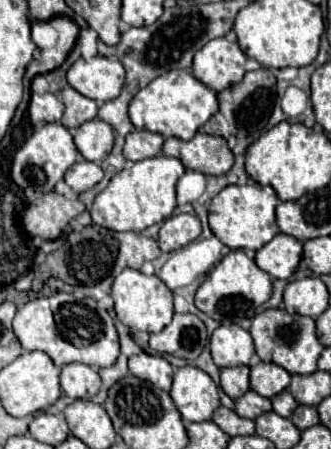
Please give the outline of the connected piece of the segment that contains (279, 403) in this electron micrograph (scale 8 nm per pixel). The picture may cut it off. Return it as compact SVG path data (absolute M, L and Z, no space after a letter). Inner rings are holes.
M284 389L282 393L272 397L272 407L280 417L290 417L294 413L294 409L298 407L298 403L294 401L294 397L290 395L288 389Z

